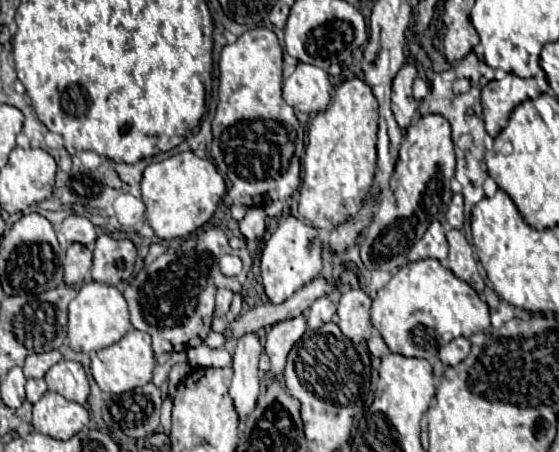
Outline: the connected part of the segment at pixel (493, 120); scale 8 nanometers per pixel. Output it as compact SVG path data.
M508 73L500 81L490 81L482 89L482 107L484 107L484 125L490 137L496 137L510 119L514 107L526 99L535 99L540 95L535 79L522 79L514 73Z

